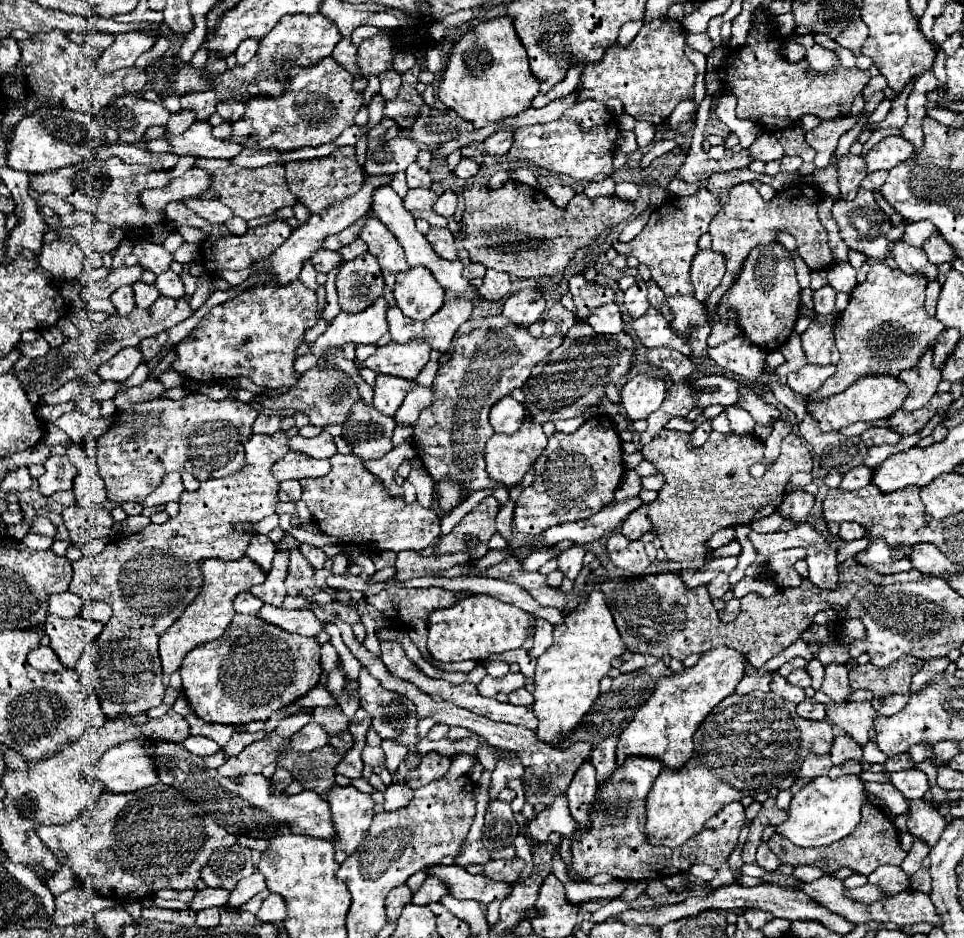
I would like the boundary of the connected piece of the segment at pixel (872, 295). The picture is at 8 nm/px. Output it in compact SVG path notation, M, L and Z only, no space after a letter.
M883 263L871 265L871 271L869 271L865 283L855 285L855 289L851 291L847 309L837 317L837 323L835 323L835 335L839 335L837 347L841 353L841 359L837 363L837 373L833 377L829 377L825 381L825 385L821 385L821 391L813 393L813 397L811 397L813 401L841 393L841 389L847 389L849 385L853 385L855 381L859 381L865 375L899 377L901 371L917 365L917 361L921 359L921 353L925 353L925 349L931 349L937 343L937 339L941 337L941 333L945 331L945 327L935 317L929 317L925 313L923 299L925 299L927 283L929 281L923 277L907 275L901 269L891 269Z

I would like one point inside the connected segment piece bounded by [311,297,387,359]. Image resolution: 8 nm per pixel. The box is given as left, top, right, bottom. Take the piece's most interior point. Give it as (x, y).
(369, 326)

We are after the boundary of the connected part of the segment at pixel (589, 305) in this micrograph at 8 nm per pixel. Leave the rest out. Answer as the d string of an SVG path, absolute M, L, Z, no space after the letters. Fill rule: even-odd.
M573 275L569 279L569 293L573 295L577 317L587 321L589 315L605 303L615 301L615 291L607 283L589 283L583 275Z

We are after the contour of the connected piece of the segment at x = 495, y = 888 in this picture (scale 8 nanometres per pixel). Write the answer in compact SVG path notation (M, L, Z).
M435 865L425 869L427 877L441 877L449 885L449 895L457 899L475 899L479 903L491 903L493 899L505 899L509 885L493 881L485 875L471 875L459 865Z

